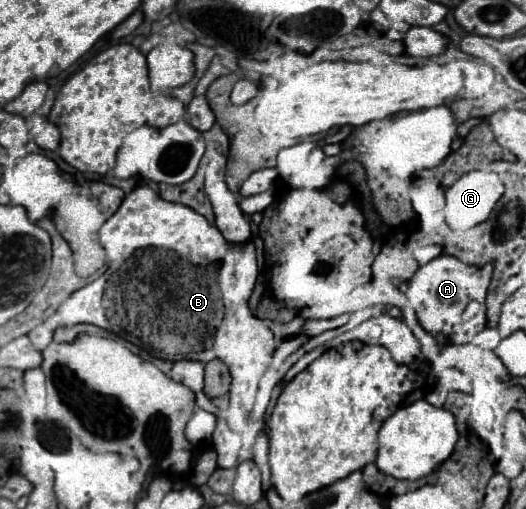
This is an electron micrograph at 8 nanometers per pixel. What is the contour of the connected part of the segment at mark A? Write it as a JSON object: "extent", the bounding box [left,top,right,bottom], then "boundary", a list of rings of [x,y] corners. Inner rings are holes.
{"extent":[405,254,491,344],"boundary":[[[441,254],[429,264],[421,266],[413,278],[409,280],[409,290],[405,292],[407,300],[415,308],[417,320],[421,328],[431,334],[437,342],[441,344],[467,344],[473,340],[477,332],[485,328],[485,296],[487,296],[487,286],[491,282],[491,264],[483,268],[467,266],[459,262],[453,256]],[[469,302],[477,302],[479,310],[475,316],[471,316],[469,322],[463,322],[463,314],[469,306]]]}

